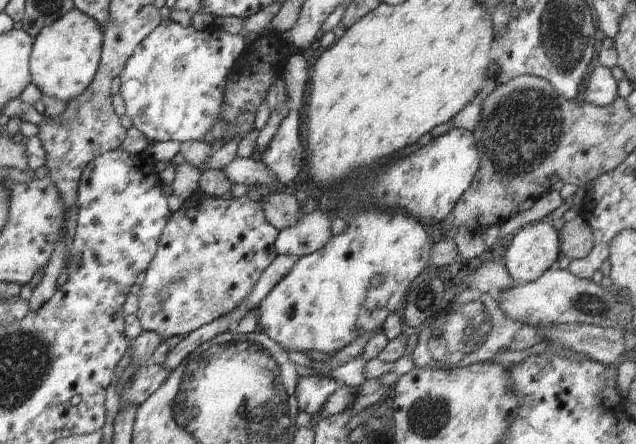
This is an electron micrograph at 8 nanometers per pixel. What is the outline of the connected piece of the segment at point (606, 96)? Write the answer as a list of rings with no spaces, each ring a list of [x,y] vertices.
[[[599,65],[588,77],[587,84],[582,86],[582,100],[598,107],[606,107],[618,97],[618,81],[613,78],[610,68]]]

